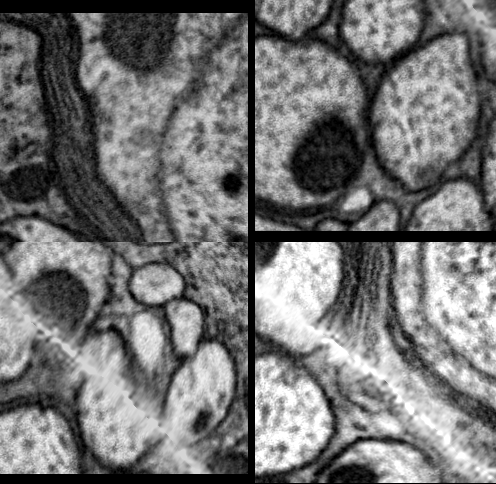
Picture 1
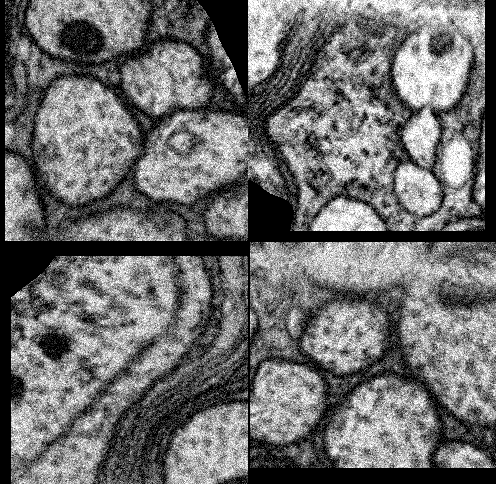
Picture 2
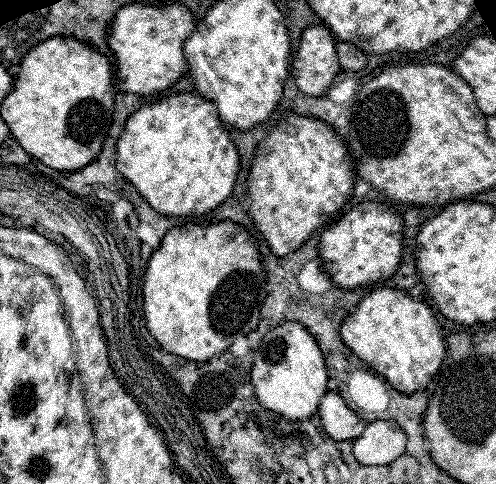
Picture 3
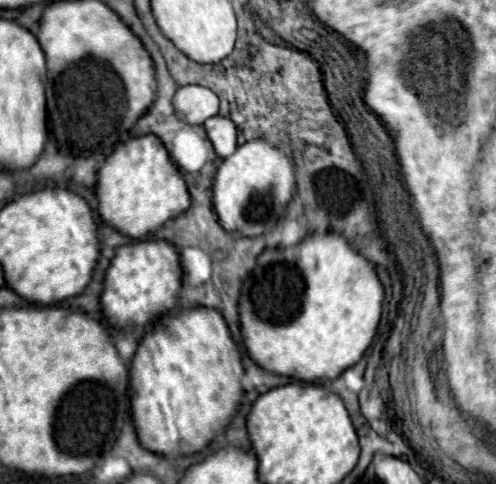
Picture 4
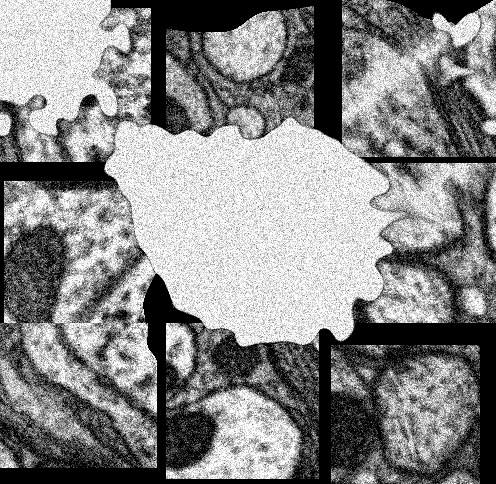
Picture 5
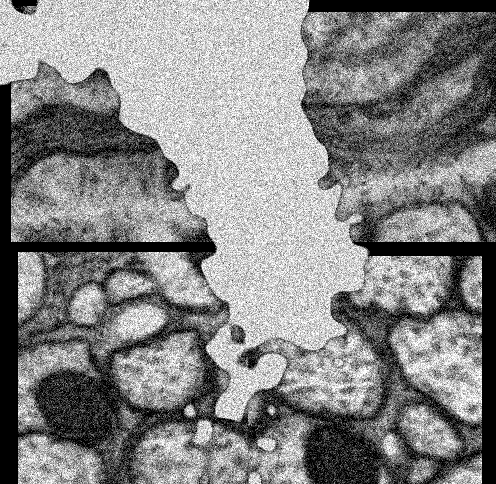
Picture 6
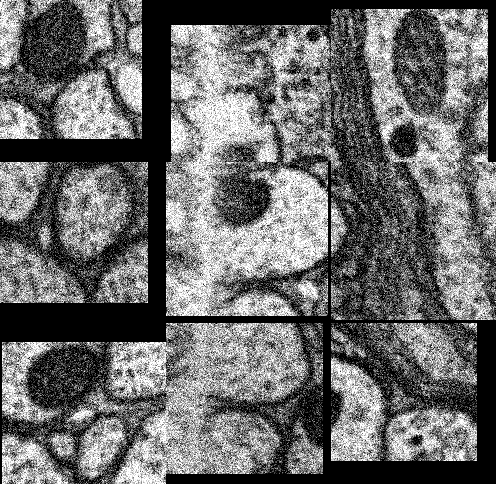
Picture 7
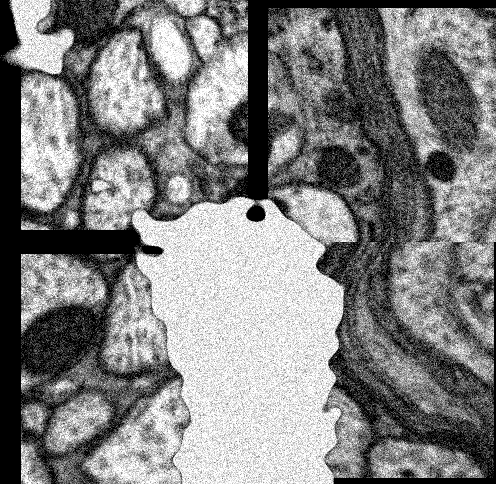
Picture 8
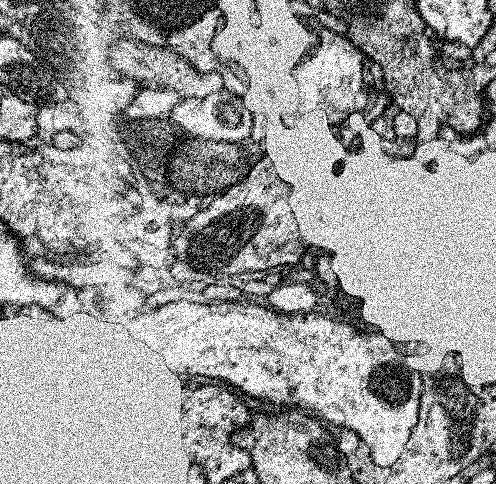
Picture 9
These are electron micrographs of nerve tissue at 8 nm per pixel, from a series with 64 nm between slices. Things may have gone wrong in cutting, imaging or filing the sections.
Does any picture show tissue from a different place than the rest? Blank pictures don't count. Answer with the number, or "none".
9

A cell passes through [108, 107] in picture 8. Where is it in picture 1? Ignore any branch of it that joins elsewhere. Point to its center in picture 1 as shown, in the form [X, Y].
[117, 416]

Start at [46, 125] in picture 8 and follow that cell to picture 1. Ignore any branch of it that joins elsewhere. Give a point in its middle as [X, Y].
[32, 468]

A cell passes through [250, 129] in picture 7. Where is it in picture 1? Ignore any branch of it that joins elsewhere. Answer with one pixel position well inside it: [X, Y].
[199, 398]

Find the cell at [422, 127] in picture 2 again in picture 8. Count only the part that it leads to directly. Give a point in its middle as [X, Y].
[204, 31]

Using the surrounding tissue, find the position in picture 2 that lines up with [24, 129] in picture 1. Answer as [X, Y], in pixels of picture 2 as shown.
[342, 65]

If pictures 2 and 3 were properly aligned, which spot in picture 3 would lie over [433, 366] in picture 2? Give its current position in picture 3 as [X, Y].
[439, 185]

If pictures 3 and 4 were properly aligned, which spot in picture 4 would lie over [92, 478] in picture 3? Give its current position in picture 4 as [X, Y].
[481, 183]

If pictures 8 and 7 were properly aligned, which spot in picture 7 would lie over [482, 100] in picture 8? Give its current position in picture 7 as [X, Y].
[456, 66]

